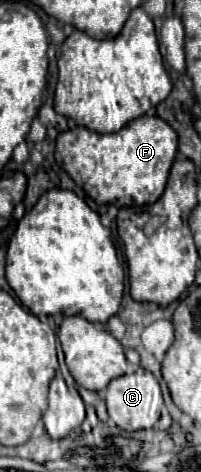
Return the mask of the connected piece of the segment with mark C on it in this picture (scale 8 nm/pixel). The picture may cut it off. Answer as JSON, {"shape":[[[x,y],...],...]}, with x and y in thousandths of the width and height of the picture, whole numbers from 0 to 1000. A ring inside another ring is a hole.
{"shape":[[[692,780],[662,794],[612,794],[562,803],[532,816],[532,875],[572,892],[582,905],[622,913],[692,913],[692,909],[751,909],[801,879],[811,867],[811,839],[791,809],[766,794]]]}

